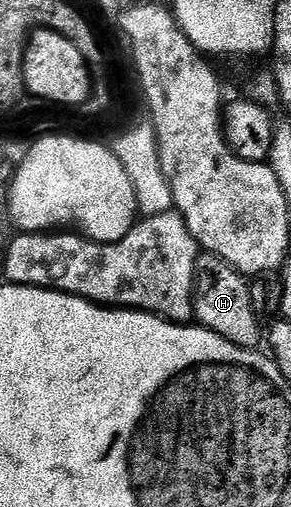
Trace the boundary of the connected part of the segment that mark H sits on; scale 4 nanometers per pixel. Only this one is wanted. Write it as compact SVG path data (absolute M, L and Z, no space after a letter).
M203 252L197 260L194 321L246 350L256 349L265 338L264 327L263 330L259 327L260 315L253 308L250 281L215 254Z

